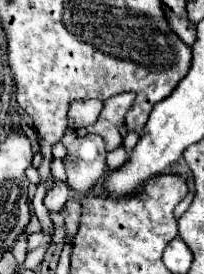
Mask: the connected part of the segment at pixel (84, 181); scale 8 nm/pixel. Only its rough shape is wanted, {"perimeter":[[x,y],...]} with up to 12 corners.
{"perimeter":[[67,130],[67,186],[79,194],[105,174],[97,134]]}

